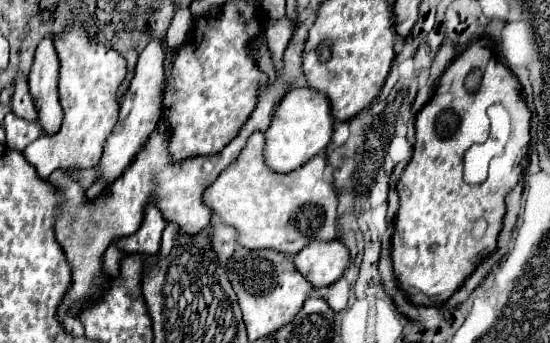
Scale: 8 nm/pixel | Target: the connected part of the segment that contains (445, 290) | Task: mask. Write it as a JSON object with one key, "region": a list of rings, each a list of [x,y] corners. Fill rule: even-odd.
{"region":[[[486,37],[470,43],[442,73],[434,97],[424,105],[424,109],[416,115],[416,143],[414,157],[404,169],[396,189],[400,195],[400,209],[396,215],[396,233],[402,243],[394,241],[392,247],[392,263],[396,279],[406,293],[406,297],[414,305],[438,307],[444,303],[454,291],[462,287],[462,283],[470,277],[476,265],[486,259],[496,249],[498,233],[502,231],[502,219],[506,213],[504,199],[520,181],[522,171],[528,165],[528,145],[530,145],[530,111],[524,97],[522,87],[514,73],[500,61],[496,61],[494,51]],[[470,71],[482,71],[480,85],[476,89],[466,87],[466,77]],[[490,137],[504,139],[504,149],[500,155],[494,155],[488,163],[488,173],[484,183],[468,185],[462,179],[462,155],[466,155],[466,147],[482,145]],[[478,219],[488,223],[484,237],[476,239],[472,235],[472,227]]]}

